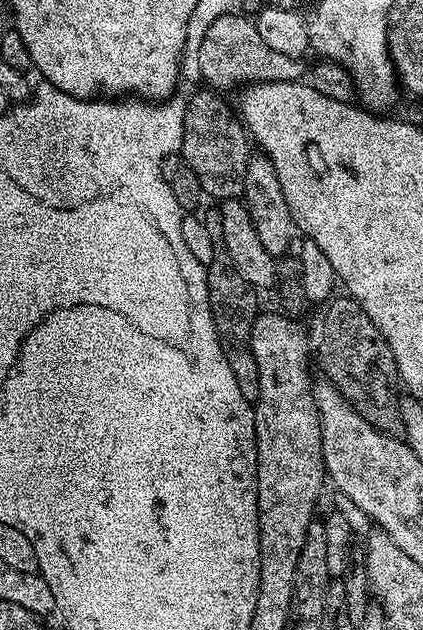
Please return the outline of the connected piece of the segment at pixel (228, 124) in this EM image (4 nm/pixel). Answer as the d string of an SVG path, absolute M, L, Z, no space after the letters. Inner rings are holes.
M203 88L204 90L200 90L197 92L196 95L193 96L191 99L190 97L187 99L186 105L184 107L184 139L182 140L182 144L180 145L179 153L181 155L184 154L184 162L186 165L189 166L190 169L193 170L195 181L200 183L200 189L203 191L205 195L208 194L212 198L218 198L218 200L225 200L225 199L235 199L237 196L243 195L244 192L244 173L247 172L248 162L250 159L250 151L248 152L248 142L250 146L250 138L249 135L246 133L246 127L241 121L239 117L236 118L232 115L232 110L228 107L228 102L224 98L219 98L217 91L212 88Z

